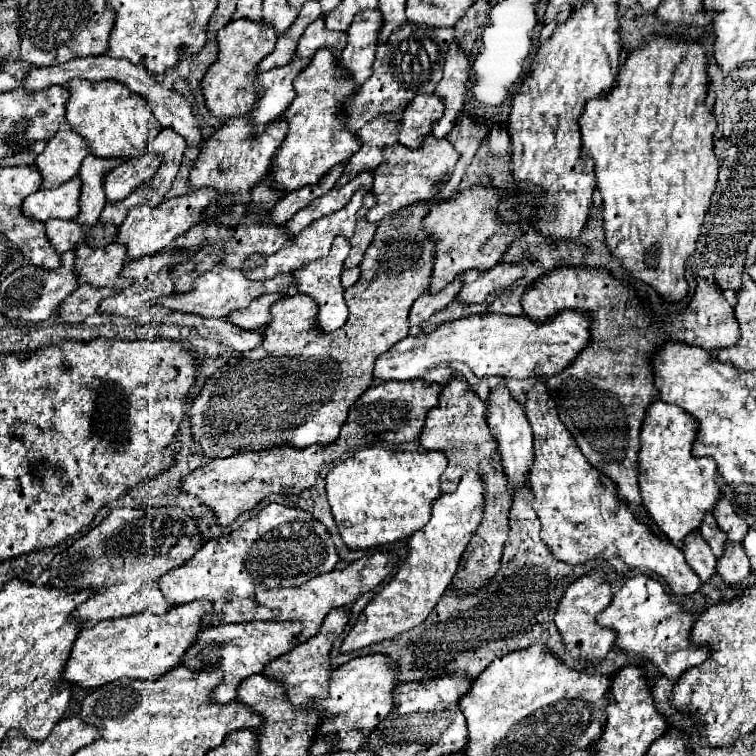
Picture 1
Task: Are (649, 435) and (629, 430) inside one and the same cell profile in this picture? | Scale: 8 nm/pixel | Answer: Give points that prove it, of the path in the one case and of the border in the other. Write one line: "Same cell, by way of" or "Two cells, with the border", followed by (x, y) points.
Two cells, with the border (645, 514), (638, 484), (640, 428), (646, 408), (659, 399)

